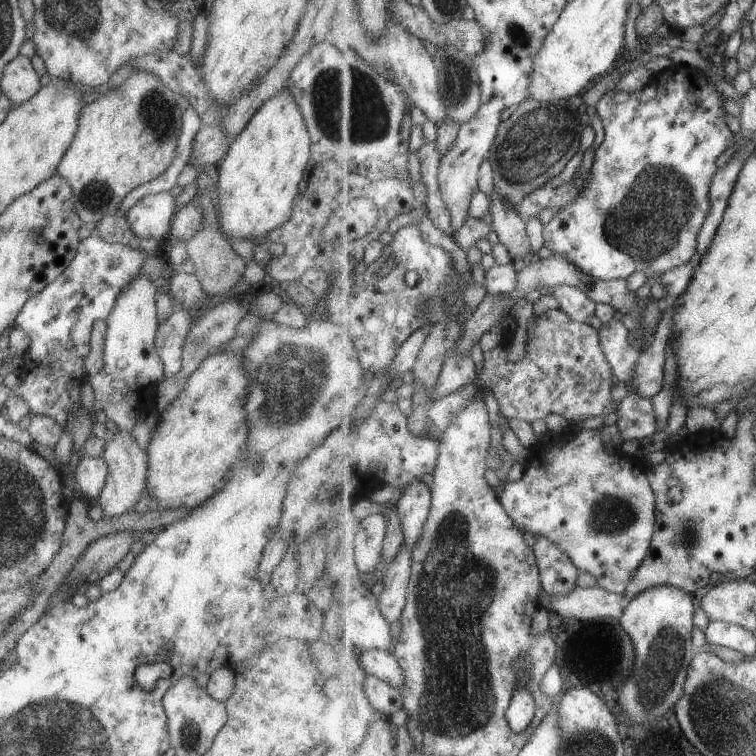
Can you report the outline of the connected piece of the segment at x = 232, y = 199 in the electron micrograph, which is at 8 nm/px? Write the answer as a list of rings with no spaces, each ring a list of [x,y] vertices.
[[[288,88],[265,99],[214,168],[221,232],[255,240],[288,220],[310,162],[310,138]]]

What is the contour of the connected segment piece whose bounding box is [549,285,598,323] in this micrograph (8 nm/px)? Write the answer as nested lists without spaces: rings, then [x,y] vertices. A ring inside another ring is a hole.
[[[558,285],[549,291],[559,302],[560,308],[568,312],[573,320],[588,323],[587,320],[596,314],[598,304],[577,287]]]

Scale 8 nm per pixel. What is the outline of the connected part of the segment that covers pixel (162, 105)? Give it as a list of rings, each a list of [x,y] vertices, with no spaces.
[[[134,69],[120,87],[115,87],[108,93],[99,95],[97,99],[86,103],[81,107],[80,115],[78,116],[76,134],[71,139],[71,142],[63,153],[61,160],[57,163],[55,172],[69,183],[72,190],[74,211],[77,213],[77,216],[80,218],[83,225],[90,227],[93,226],[103,215],[116,214],[121,200],[123,200],[123,197],[132,188],[135,188],[140,184],[145,184],[145,182],[151,182],[150,180],[157,178],[157,176],[159,176],[159,174],[161,174],[170,164],[174,155],[175,144],[181,127],[182,112],[180,108],[177,107],[177,98],[178,97],[159,80],[157,75],[154,75],[148,70]]]

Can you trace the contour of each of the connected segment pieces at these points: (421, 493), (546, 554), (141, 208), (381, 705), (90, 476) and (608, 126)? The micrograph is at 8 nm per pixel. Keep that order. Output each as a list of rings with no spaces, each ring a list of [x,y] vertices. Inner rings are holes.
[[[413,481],[404,488],[396,506],[400,514],[405,543],[415,546],[424,530],[425,523],[428,522],[432,507],[432,490],[428,481]]]
[[[535,535],[533,545],[543,590],[551,595],[569,595],[577,588],[579,570],[573,559],[549,537]]]
[[[167,191],[143,195],[124,214],[128,229],[140,239],[166,241],[175,212],[173,200]]]
[[[366,675],[364,689],[370,698],[370,703],[385,717],[391,718],[404,706],[401,692],[376,676]]]
[[[83,454],[74,471],[77,491],[86,502],[93,502],[107,476],[105,462],[101,457],[90,457]]]
[[[678,63],[659,71],[651,76],[650,80],[636,91],[609,91],[605,93],[597,106],[605,137],[599,148],[595,151],[592,164],[592,177],[588,180],[586,187],[582,190],[574,203],[568,204],[557,210],[553,218],[544,226],[544,244],[554,253],[567,255],[573,264],[576,264],[585,274],[595,278],[612,281],[617,279],[627,280],[633,272],[642,271],[651,275],[656,269],[662,272],[687,264],[697,252],[698,238],[709,213],[712,211],[712,184],[716,174],[717,158],[731,146],[733,132],[727,124],[727,112],[723,110],[724,96],[719,88],[705,74],[705,71],[685,63]]]

